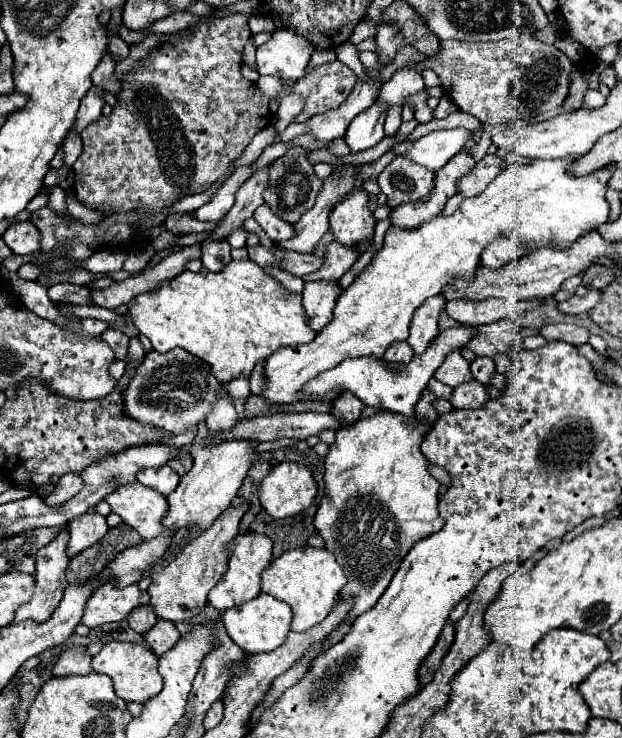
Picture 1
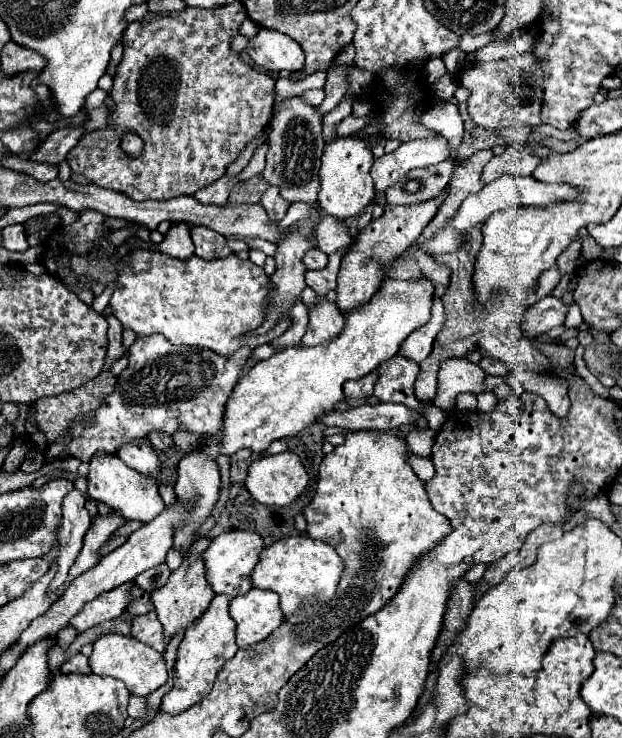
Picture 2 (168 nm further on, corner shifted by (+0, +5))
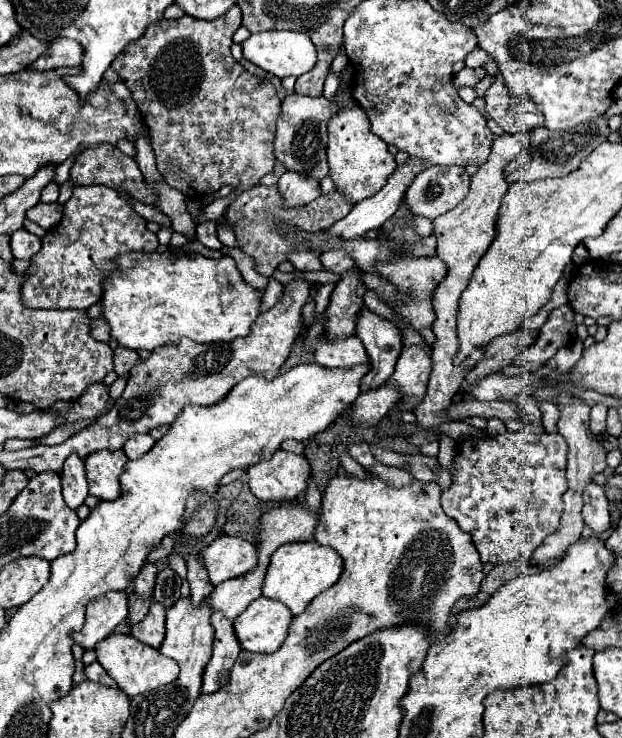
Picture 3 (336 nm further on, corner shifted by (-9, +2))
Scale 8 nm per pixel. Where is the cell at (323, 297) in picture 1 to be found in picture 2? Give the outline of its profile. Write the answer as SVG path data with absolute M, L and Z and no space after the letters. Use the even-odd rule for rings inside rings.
M321 296L319 304L309 308L309 326L305 336L301 338L301 346L327 344L343 332L343 326L345 318L339 308Z

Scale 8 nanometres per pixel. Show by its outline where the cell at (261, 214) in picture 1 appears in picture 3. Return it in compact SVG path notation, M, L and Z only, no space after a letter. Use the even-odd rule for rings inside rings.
M286 171L278 181L278 191L284 199L284 207L302 207L316 197L320 197L320 185L312 177L302 177L292 171Z

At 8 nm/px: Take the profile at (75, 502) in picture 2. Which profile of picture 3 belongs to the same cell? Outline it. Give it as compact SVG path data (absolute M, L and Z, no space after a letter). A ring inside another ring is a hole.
M70 455L66 459L60 477L62 477L64 499L68 507L78 509L80 505L84 505L84 499L88 497L88 481L86 481L84 463L78 459L78 455Z

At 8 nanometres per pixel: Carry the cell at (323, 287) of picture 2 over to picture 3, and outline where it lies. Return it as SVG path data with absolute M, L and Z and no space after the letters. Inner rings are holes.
M324 283L324 285L318 285L318 293L316 293L316 315L320 315L326 307L328 307L328 301L330 301L330 295L334 291L334 283Z

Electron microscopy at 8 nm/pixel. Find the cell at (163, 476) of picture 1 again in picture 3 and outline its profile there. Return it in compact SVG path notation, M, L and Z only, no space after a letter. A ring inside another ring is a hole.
M132 435L126 443L124 443L124 453L128 459L138 459L142 453L146 453L156 441L150 435Z

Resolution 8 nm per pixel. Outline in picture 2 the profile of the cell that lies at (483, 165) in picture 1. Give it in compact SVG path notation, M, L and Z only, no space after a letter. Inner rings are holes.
M527 144L509 146L501 156L491 158L491 162L483 168L481 180L487 184L487 182L493 182L495 178L499 178L503 174L529 176L547 156L551 156L547 146L543 146L543 150L539 150L539 154L535 154L531 150L531 146L527 146Z

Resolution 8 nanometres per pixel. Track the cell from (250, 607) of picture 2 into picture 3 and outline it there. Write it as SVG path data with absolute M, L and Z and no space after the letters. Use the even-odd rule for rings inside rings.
M254 599L234 621L242 649L252 653L274 653L288 635L292 613L276 599Z

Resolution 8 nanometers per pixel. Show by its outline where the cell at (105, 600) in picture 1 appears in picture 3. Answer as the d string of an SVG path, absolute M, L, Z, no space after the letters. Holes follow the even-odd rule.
M112 591L100 599L88 603L86 623L80 633L74 633L72 639L84 649L92 649L98 641L108 637L112 629L124 621L128 615L128 595L126 591Z

